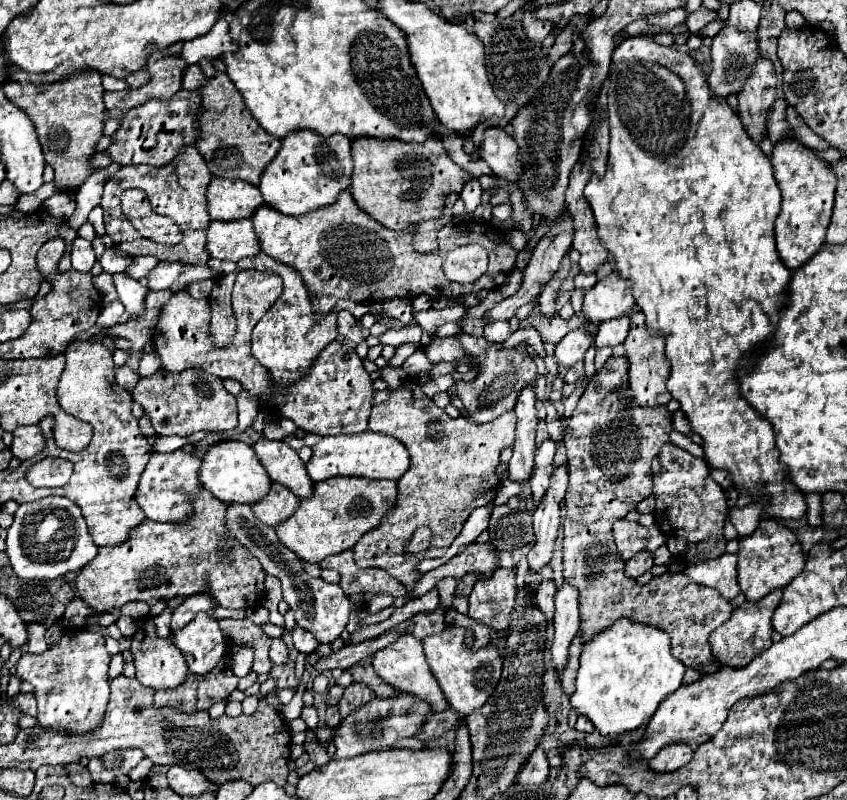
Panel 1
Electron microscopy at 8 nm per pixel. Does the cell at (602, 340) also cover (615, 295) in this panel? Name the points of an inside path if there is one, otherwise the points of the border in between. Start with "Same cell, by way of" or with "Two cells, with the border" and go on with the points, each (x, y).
Two cells, with the border (599, 326), (610, 320), (625, 316), (625, 313), (628, 313), (629, 309), (632, 309), (636, 304)

